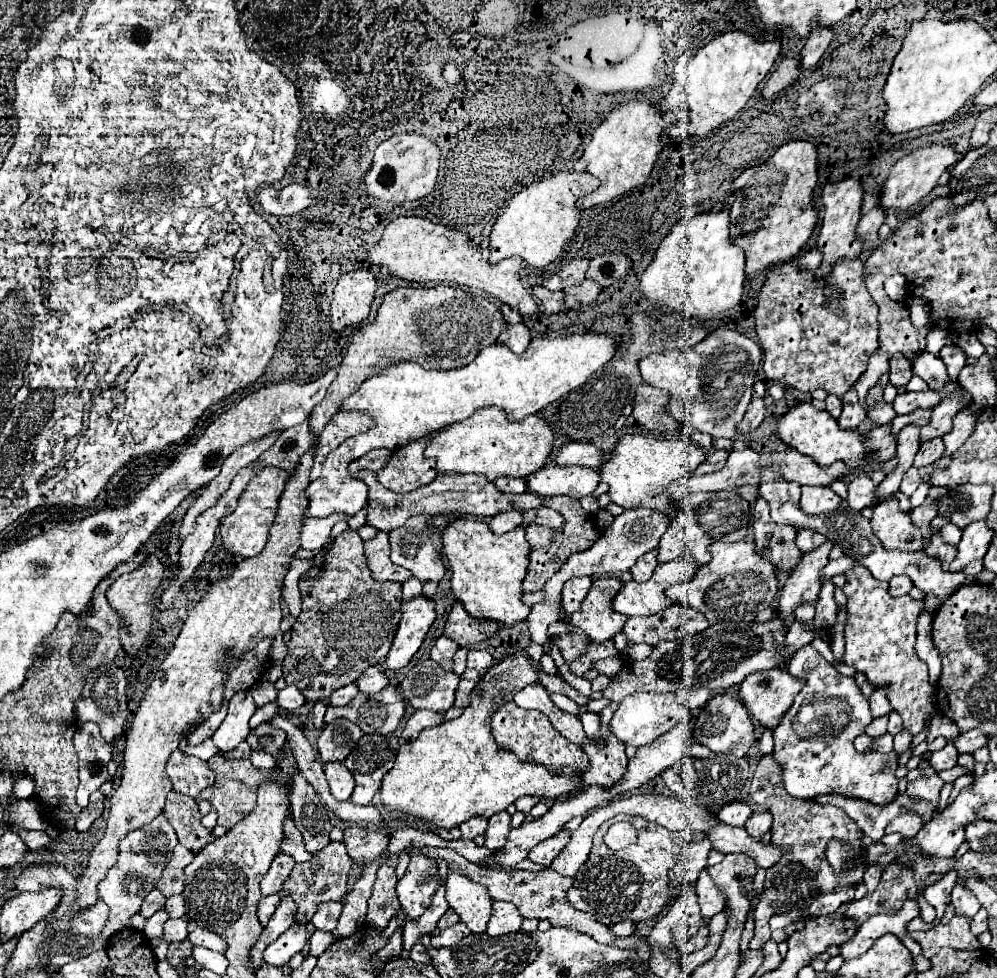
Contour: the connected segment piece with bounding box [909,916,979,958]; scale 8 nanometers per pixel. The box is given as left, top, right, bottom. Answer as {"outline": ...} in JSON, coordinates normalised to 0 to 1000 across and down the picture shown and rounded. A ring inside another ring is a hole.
{"outline":[[[956,937],[952,945],[940,945],[932,953],[912,953],[912,957],[924,967],[928,980],[936,980],[944,969],[978,971],[982,969],[980,957],[972,951],[972,939]]]}

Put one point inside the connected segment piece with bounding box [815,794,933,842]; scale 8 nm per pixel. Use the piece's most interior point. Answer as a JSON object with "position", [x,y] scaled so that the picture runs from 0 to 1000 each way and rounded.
{"position":[874,836]}

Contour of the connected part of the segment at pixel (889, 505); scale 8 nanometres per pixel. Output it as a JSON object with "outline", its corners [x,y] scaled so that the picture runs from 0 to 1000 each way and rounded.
{"outline":[[[900,511],[884,513],[876,519],[874,538],[890,562],[926,562],[926,546],[914,530],[902,521]]]}

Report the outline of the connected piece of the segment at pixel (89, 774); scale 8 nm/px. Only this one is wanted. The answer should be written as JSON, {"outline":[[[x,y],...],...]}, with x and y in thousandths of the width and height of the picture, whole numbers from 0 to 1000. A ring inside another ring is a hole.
{"outline":[[[95,738],[79,740],[73,759],[79,771],[77,822],[85,826],[89,822],[89,812],[99,808],[101,802],[109,796],[107,781],[113,773],[113,761],[103,757],[99,742]]]}

